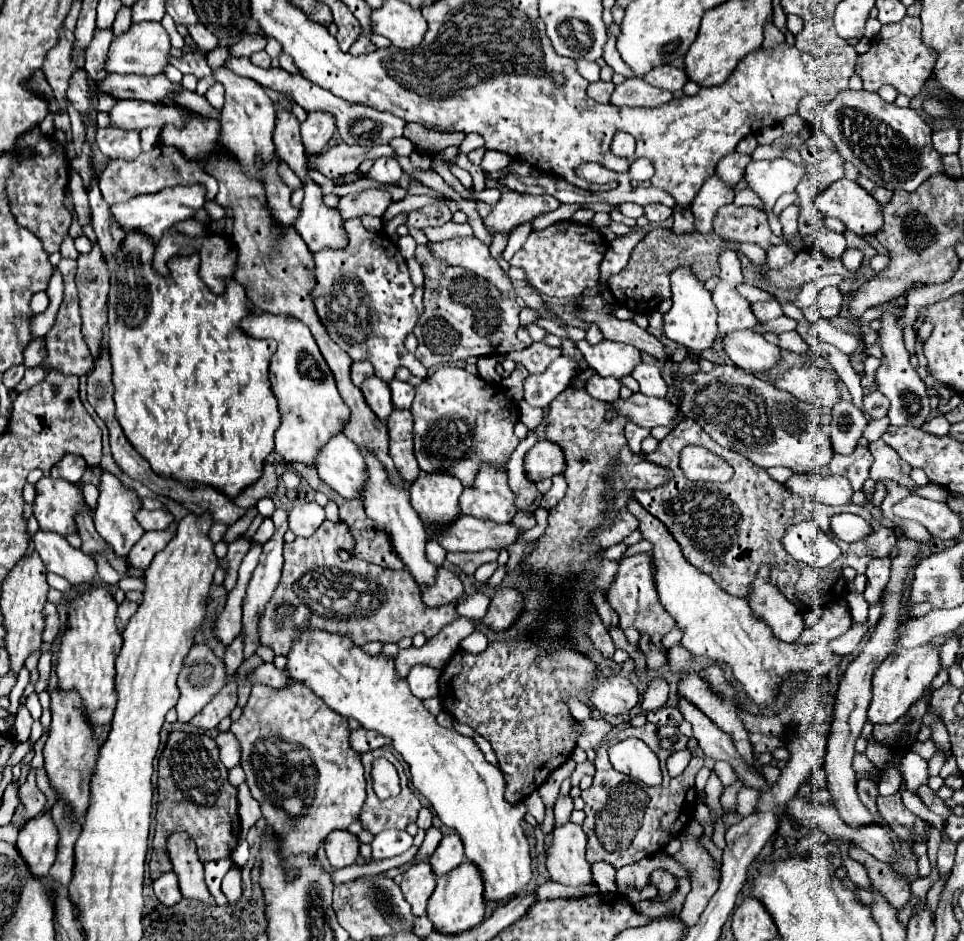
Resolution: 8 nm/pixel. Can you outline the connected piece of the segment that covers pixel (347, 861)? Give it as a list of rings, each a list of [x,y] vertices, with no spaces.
[[[334,830],[326,838],[326,856],[332,868],[344,868],[358,860],[360,840],[348,830]]]

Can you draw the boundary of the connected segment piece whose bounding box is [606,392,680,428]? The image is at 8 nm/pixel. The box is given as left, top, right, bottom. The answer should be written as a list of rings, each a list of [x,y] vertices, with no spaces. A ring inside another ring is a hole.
[[[632,394],[628,400],[616,400],[612,402],[612,412],[608,412],[606,418],[610,418],[614,412],[630,416],[634,424],[654,428],[654,426],[670,426],[678,420],[680,408],[674,408],[666,398],[658,400],[646,394]]]

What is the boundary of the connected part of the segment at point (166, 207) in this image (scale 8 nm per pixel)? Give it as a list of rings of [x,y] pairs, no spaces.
[[[192,184],[192,186],[172,186],[164,188],[162,192],[136,196],[124,204],[114,204],[110,212],[124,230],[140,230],[152,236],[154,240],[160,240],[164,232],[168,232],[174,224],[192,218],[200,208],[204,208],[204,204],[206,204],[206,188],[202,188],[202,184]]]

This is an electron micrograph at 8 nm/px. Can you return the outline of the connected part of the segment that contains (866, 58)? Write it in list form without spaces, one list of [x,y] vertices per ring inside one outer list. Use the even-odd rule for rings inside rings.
[[[904,16],[896,24],[886,24],[870,40],[870,50],[856,60],[856,72],[864,82],[864,88],[876,92],[882,84],[892,84],[900,94],[914,98],[924,88],[934,68],[934,50],[926,48],[920,40],[922,22],[918,16]]]

